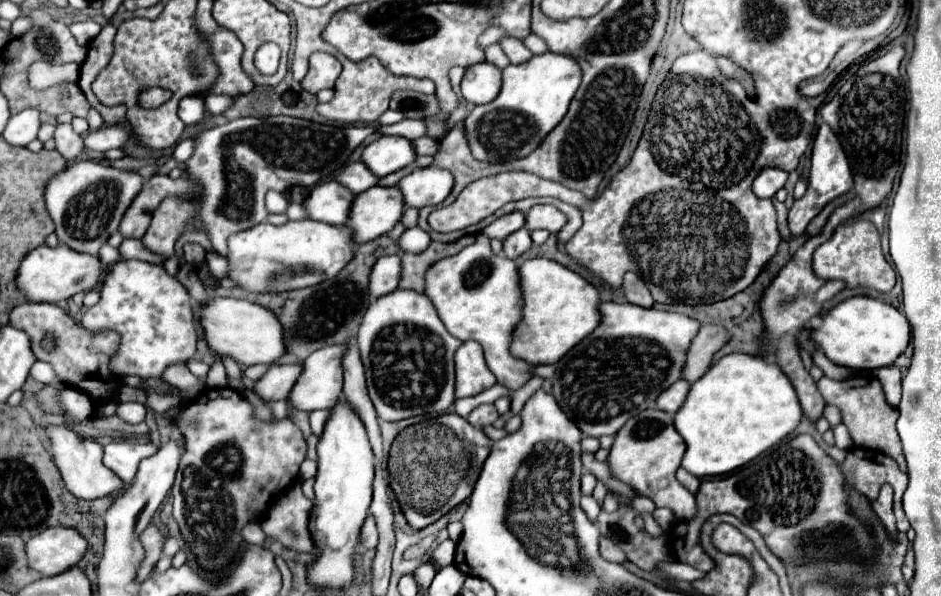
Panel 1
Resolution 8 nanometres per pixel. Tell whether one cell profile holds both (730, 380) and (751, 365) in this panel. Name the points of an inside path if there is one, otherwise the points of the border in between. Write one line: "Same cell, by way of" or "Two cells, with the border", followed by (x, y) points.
Same cell, by way of (740, 381)

